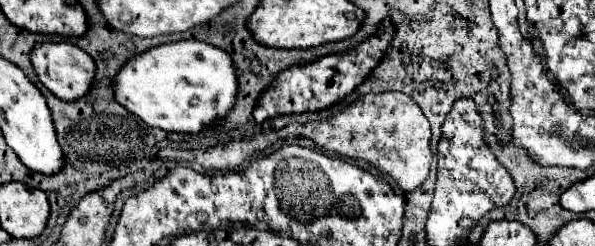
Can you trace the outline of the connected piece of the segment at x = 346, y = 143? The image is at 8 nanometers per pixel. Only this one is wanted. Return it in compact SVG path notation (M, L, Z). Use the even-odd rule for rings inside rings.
M381 92L365 94L355 104L325 122L309 124L289 124L285 128L285 138L303 136L315 142L315 146L331 152L349 156L353 160L365 160L373 164L379 174L391 178L403 192L413 192L419 188L431 166L431 130L421 108L403 92Z

